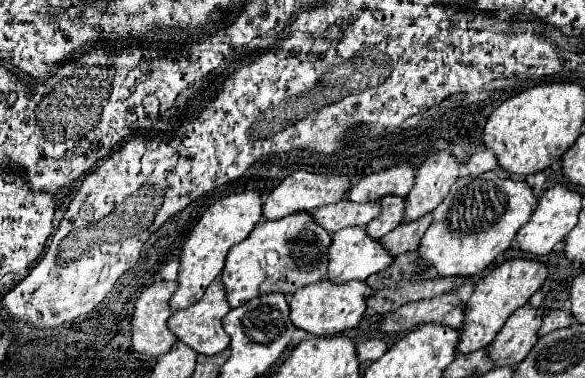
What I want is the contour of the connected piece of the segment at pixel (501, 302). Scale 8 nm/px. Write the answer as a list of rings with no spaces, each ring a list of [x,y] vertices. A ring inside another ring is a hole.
[[[513,258],[505,264],[493,268],[485,278],[477,280],[471,298],[465,304],[465,320],[461,326],[461,336],[457,344],[459,354],[471,354],[481,350],[493,342],[497,332],[503,328],[505,320],[521,306],[529,302],[529,298],[543,286],[547,278],[547,266],[535,260]]]

